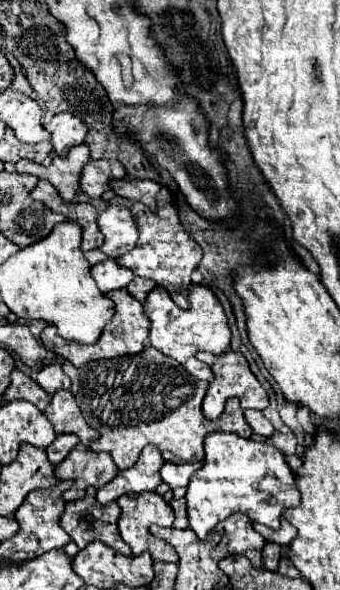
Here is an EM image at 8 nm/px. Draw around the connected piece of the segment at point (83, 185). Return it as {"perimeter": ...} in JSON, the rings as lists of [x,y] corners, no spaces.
{"perimeter":[[[90,160],[80,178],[80,190],[90,198],[100,198],[108,190],[108,180],[124,178],[126,168],[118,160]]]}

